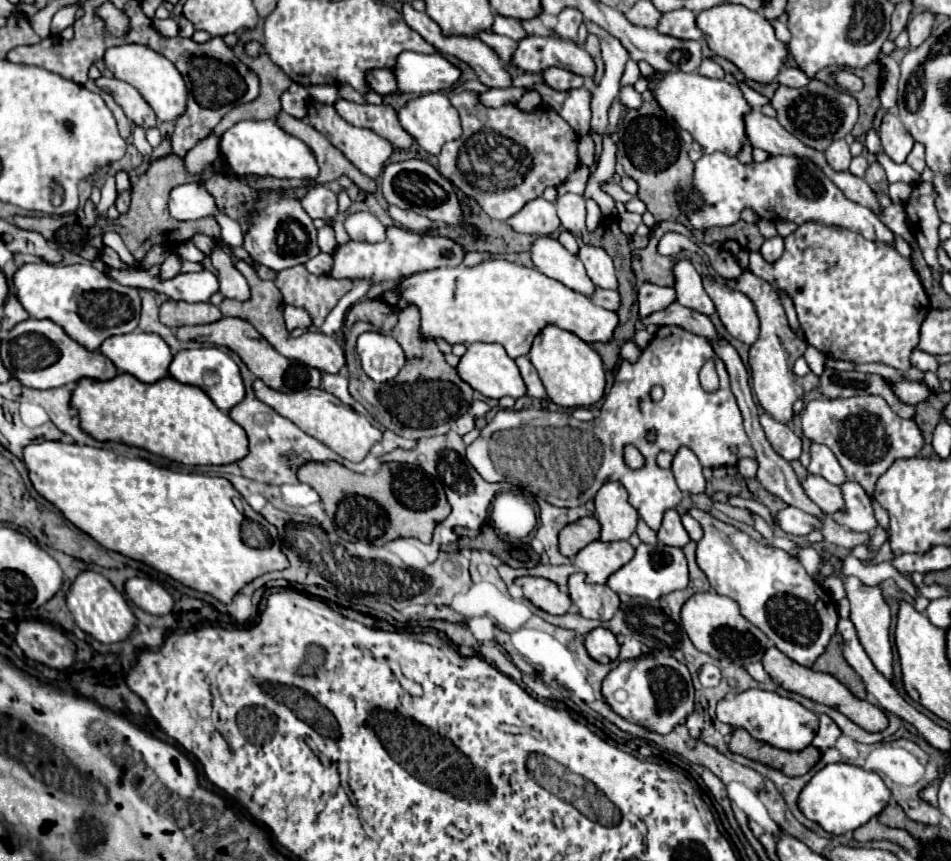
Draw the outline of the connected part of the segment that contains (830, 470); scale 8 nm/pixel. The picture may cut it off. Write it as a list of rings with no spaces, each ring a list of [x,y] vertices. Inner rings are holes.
[[[812,444],[810,456],[812,456],[812,462],[810,462],[810,466],[808,466],[808,472],[810,472],[810,474],[822,476],[822,478],[826,478],[828,482],[838,484],[838,486],[846,482],[846,476],[844,476],[842,466],[838,464],[836,456],[834,456],[826,446],[822,446],[822,444]]]

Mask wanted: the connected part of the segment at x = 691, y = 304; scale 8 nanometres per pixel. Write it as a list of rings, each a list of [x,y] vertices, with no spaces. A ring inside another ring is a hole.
[[[680,260],[674,266],[674,276],[676,276],[674,290],[676,290],[678,302],[682,306],[692,308],[692,310],[706,314],[706,316],[712,316],[716,312],[710,296],[702,288],[700,274],[694,270],[694,266],[688,260]]]

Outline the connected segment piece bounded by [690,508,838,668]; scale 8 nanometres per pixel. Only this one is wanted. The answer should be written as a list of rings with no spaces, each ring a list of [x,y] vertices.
[[[692,508],[690,516],[696,518],[704,530],[704,538],[696,544],[696,564],[706,574],[710,588],[732,598],[740,606],[740,614],[760,628],[780,652],[810,668],[836,632],[838,614],[834,600],[788,552],[762,546],[748,534],[722,524],[698,508]]]

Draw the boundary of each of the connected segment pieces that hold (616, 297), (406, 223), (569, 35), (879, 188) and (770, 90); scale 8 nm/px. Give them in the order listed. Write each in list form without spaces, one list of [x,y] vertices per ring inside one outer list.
[[[598,288],[596,294],[592,296],[592,302],[596,306],[602,306],[606,310],[616,312],[616,308],[620,308],[620,294],[616,290],[602,290],[602,288]]]
[[[390,206],[390,208],[388,208],[388,214],[390,214],[390,218],[392,218],[398,226],[408,228],[408,230],[412,230],[412,232],[424,232],[424,230],[428,230],[430,224],[432,224],[426,216],[420,216],[420,214],[416,214],[416,212],[408,212],[408,210],[402,210],[402,208],[396,208],[396,206]]]
[[[564,8],[560,14],[558,14],[558,22],[554,26],[554,34],[562,40],[576,40],[576,32],[578,32],[578,26],[584,22],[582,18],[582,12],[574,10],[574,8]]]
[[[878,162],[870,164],[870,168],[866,170],[864,180],[866,180],[868,186],[876,192],[876,198],[880,200],[880,206],[888,207],[892,204],[888,195],[888,180],[886,180],[884,168],[882,168]]]
[[[744,80],[744,82],[746,82],[750,88],[754,88],[758,94],[766,96],[766,98],[772,98],[774,92],[776,92],[776,88],[778,88],[776,82],[770,82],[770,84],[758,84],[758,82],[754,82],[754,80]]]

